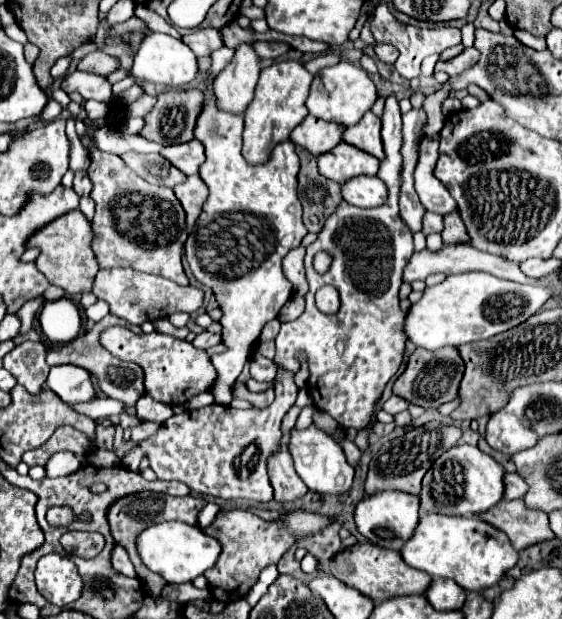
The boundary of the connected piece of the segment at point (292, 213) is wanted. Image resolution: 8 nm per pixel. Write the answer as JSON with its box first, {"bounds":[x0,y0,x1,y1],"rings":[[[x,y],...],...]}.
{"bounds":[184,81,308,405],"rings":[[[210,81],[204,109],[194,129],[194,137],[206,147],[206,161],[200,165],[200,177],[208,185],[210,195],[196,227],[188,235],[184,251],[194,277],[212,289],[224,313],[220,323],[226,351],[212,357],[212,365],[218,371],[212,393],[220,405],[232,401],[232,383],[250,359],[250,347],[256,343],[262,327],[278,317],[278,311],[290,299],[292,283],[284,277],[280,263],[308,233],[302,223],[300,199],[296,197],[300,161],[294,143],[284,141],[276,145],[270,161],[264,165],[250,165],[240,153],[240,133],[240,117],[216,109]]]}

